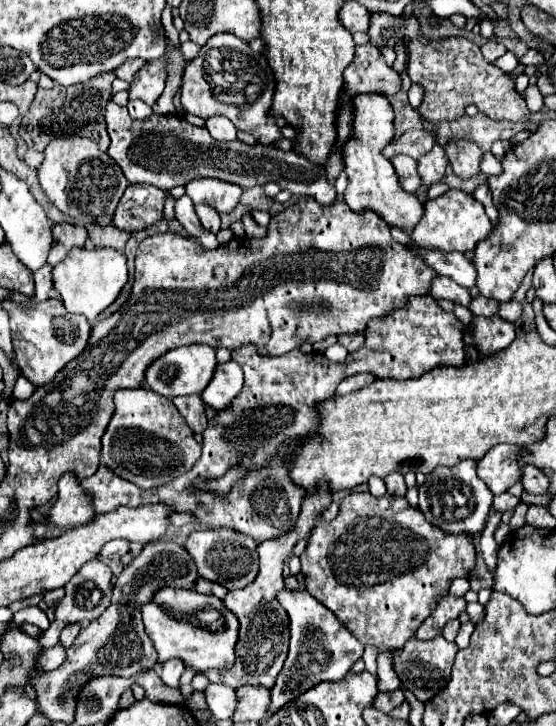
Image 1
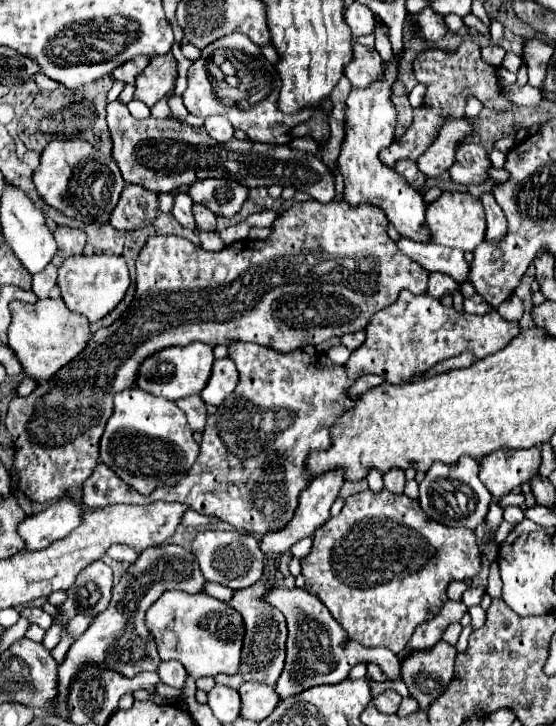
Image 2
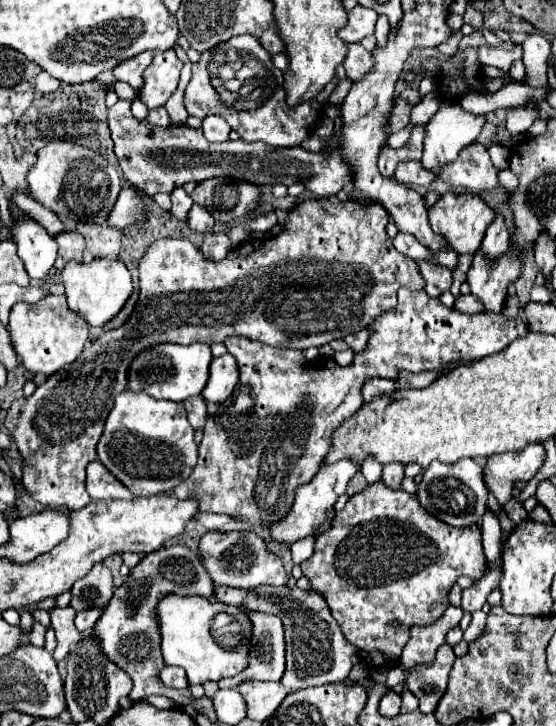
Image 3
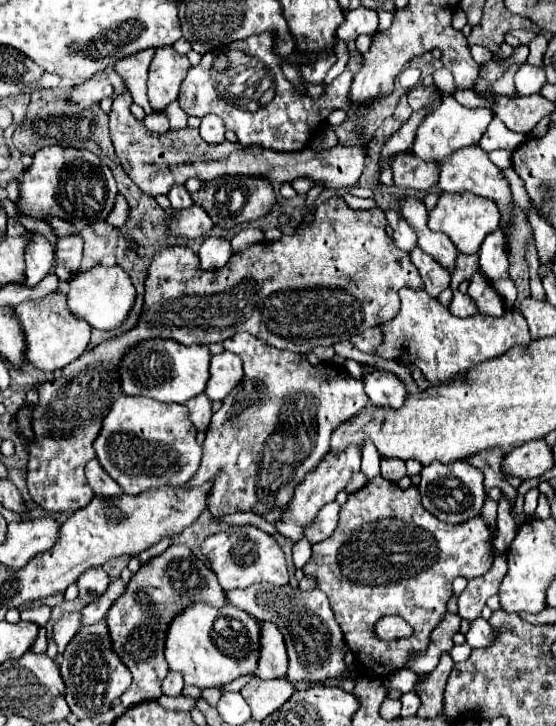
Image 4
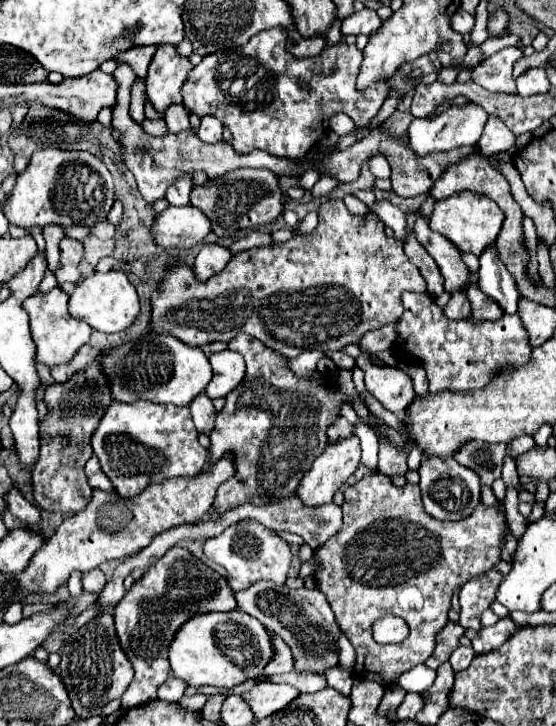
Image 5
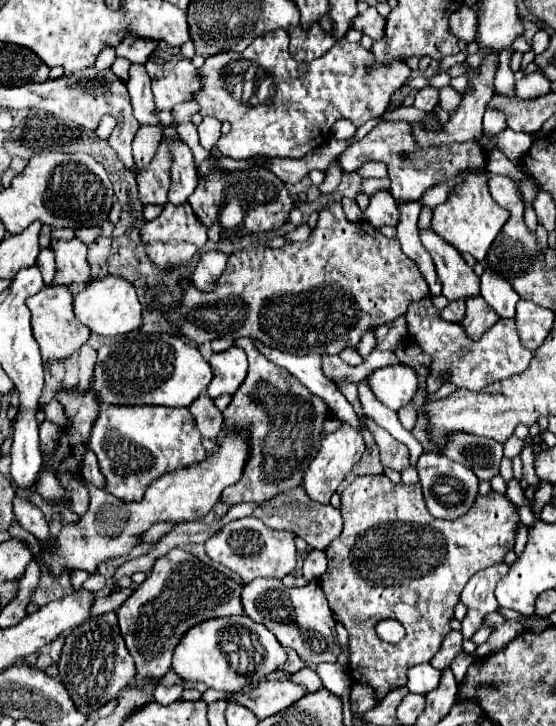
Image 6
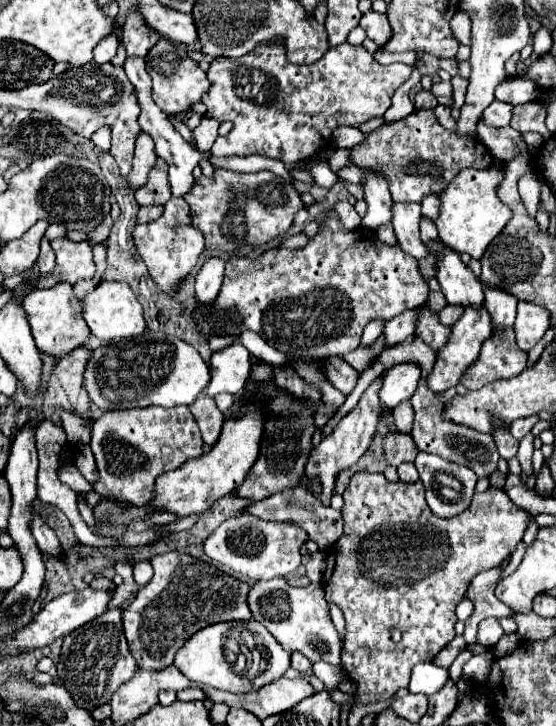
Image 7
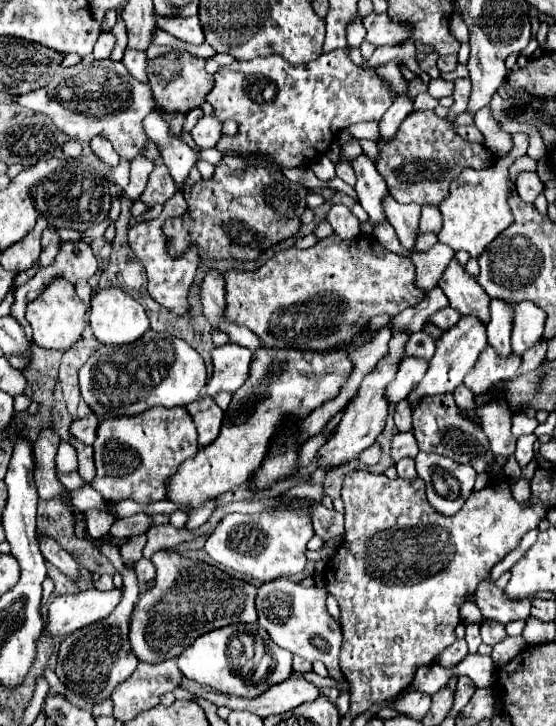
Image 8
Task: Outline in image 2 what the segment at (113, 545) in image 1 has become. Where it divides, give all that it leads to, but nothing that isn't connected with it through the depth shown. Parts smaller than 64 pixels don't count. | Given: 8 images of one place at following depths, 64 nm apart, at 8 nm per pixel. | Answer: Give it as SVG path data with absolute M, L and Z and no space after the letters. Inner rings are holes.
M114 544L106 554L114 560L120 560L120 562L136 562L136 558L138 558L138 552L126 544Z

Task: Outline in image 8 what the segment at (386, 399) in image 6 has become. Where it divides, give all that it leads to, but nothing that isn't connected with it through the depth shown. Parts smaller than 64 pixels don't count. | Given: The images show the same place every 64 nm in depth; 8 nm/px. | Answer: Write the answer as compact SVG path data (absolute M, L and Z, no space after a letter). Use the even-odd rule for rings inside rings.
M404 358L400 362L400 370L396 374L396 378L390 382L390 386L386 388L386 398L388 402L400 402L404 400L412 390L414 386L422 380L422 376L426 374L428 370L428 362L422 360L422 358Z

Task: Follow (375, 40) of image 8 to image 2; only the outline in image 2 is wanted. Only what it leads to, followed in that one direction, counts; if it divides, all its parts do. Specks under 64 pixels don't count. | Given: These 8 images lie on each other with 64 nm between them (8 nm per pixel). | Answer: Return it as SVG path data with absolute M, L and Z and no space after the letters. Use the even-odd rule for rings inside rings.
M354 2L350 8L346 8L344 18L346 18L346 24L352 30L352 38L366 36L366 34L374 32L376 16L366 6L360 6L358 2Z

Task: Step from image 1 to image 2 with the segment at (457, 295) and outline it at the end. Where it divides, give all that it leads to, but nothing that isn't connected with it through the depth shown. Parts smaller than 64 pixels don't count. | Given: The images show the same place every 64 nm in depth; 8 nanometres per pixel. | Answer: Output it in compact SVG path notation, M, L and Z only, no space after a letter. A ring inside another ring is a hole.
M430 272L430 278L428 278L428 294L432 298L442 298L442 296L452 294L456 290L458 290L458 284L448 274Z

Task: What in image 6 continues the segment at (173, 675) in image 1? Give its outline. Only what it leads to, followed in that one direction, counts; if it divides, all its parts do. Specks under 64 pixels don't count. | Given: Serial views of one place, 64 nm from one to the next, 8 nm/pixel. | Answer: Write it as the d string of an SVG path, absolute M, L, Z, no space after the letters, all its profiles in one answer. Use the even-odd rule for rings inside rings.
M160 686L154 690L154 698L160 702L160 704L170 704L172 700L178 700L182 694L182 686Z

